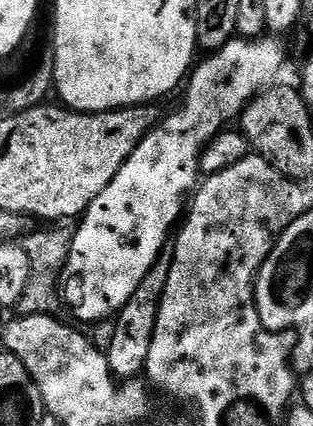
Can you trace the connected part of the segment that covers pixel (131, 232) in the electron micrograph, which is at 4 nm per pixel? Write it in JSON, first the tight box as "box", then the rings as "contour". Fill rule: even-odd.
{"box":[56,37,284,323],"contour":[[[232,37],[229,43],[210,52],[201,63],[199,60],[187,76],[188,84],[187,79],[183,84],[184,104],[177,111],[166,112],[157,123],[155,120],[135,140],[132,150],[113,172],[109,182],[88,202],[88,207],[79,216],[80,224],[77,225],[76,232],[71,232],[68,253],[64,256],[56,281],[59,302],[72,310],[74,318],[81,319],[84,323],[96,323],[107,315],[108,318],[115,316],[120,308],[128,304],[143,278],[153,272],[155,267],[152,266],[156,263],[164,241],[166,243],[169,240],[170,232],[177,226],[186,196],[197,186],[196,174],[201,174],[202,171],[205,143],[225,130],[226,125],[231,124],[228,122],[232,118],[233,122],[249,100],[269,86],[275,80],[272,78],[284,67],[284,47],[276,40],[279,38],[264,38]]]}

